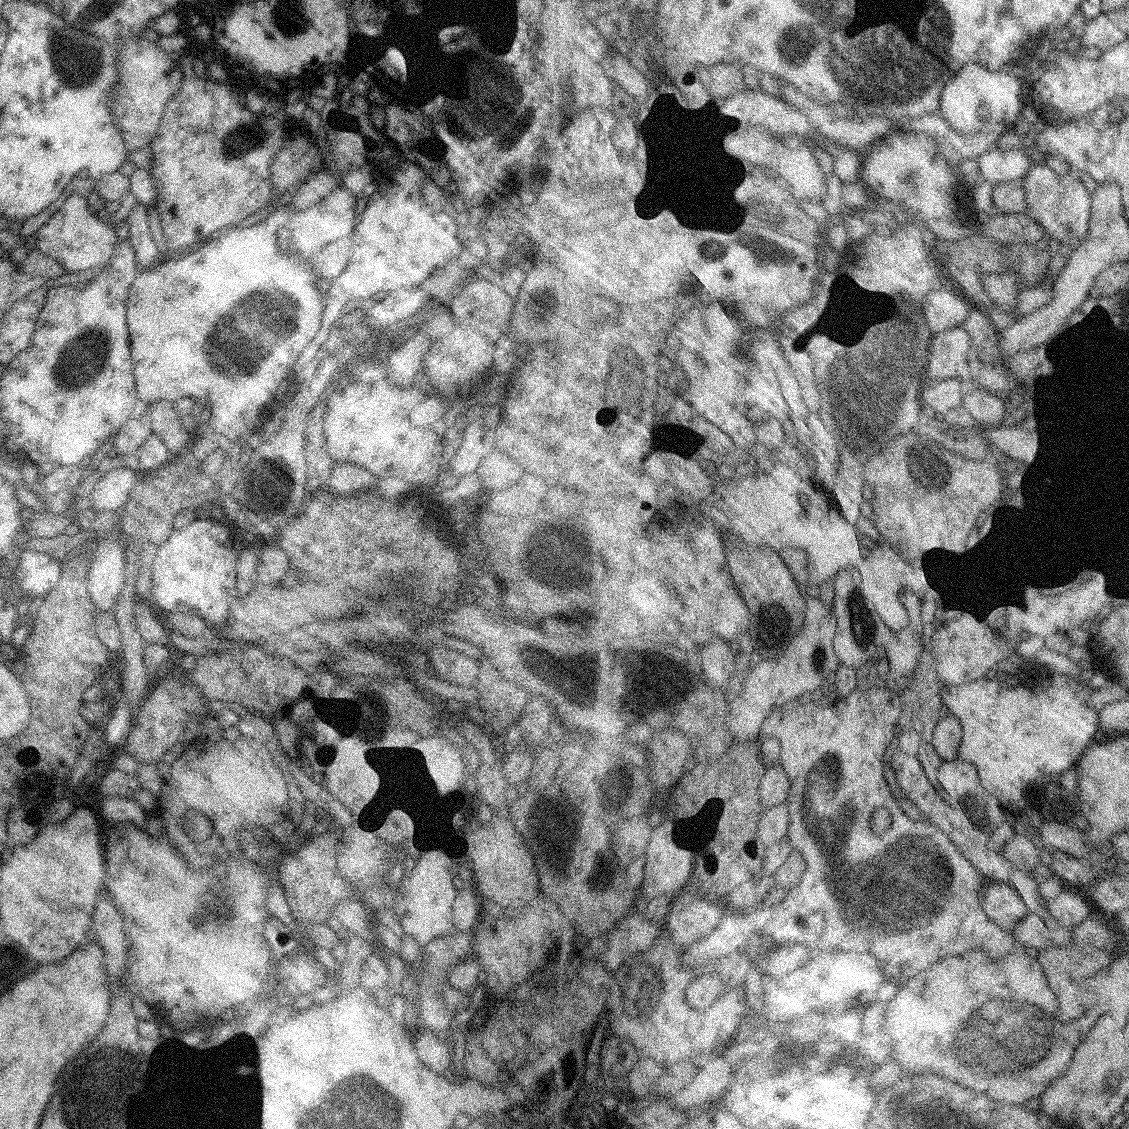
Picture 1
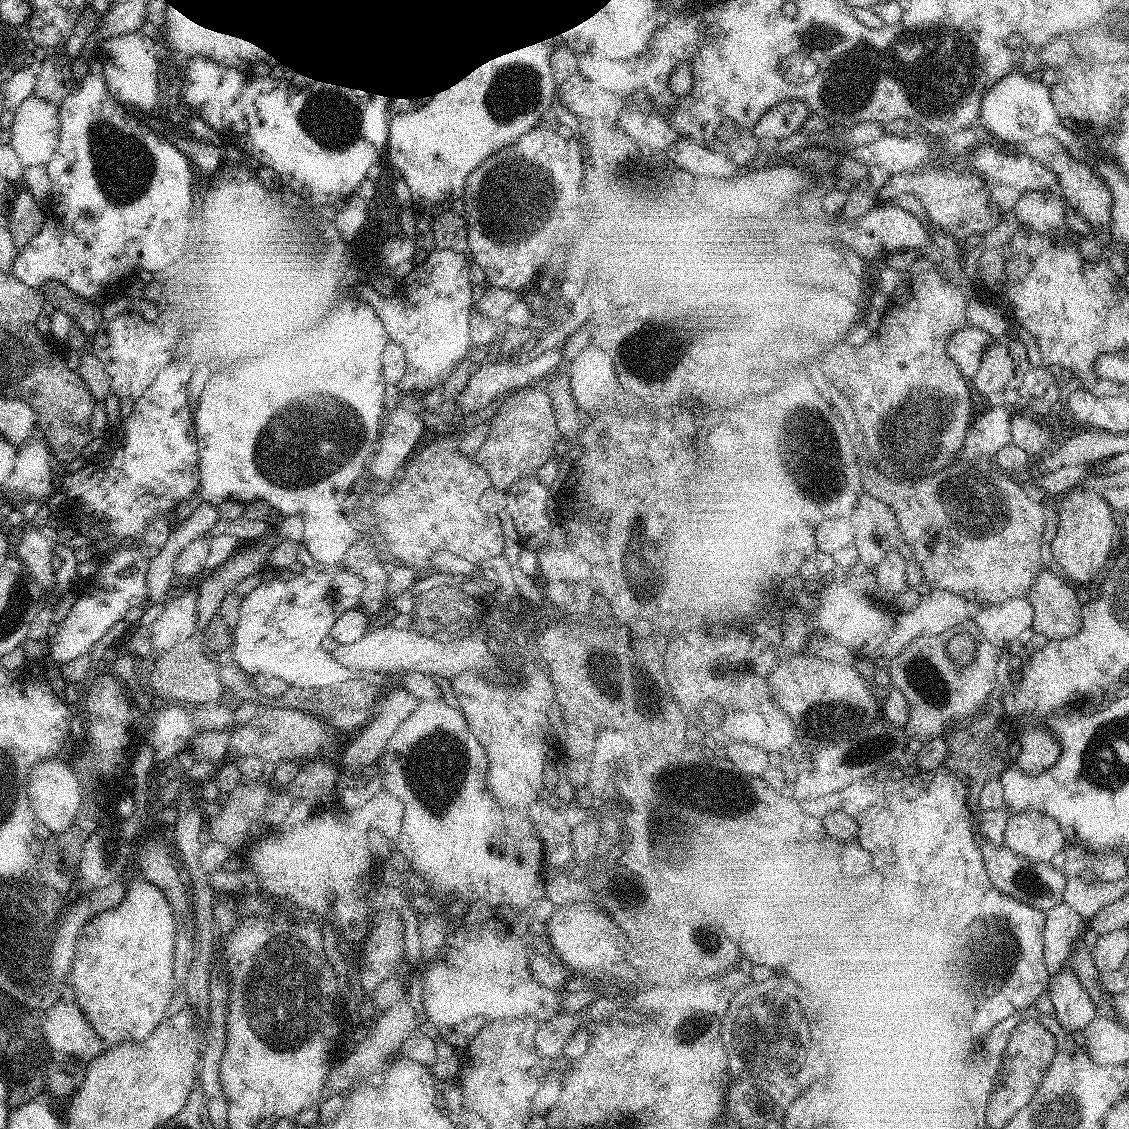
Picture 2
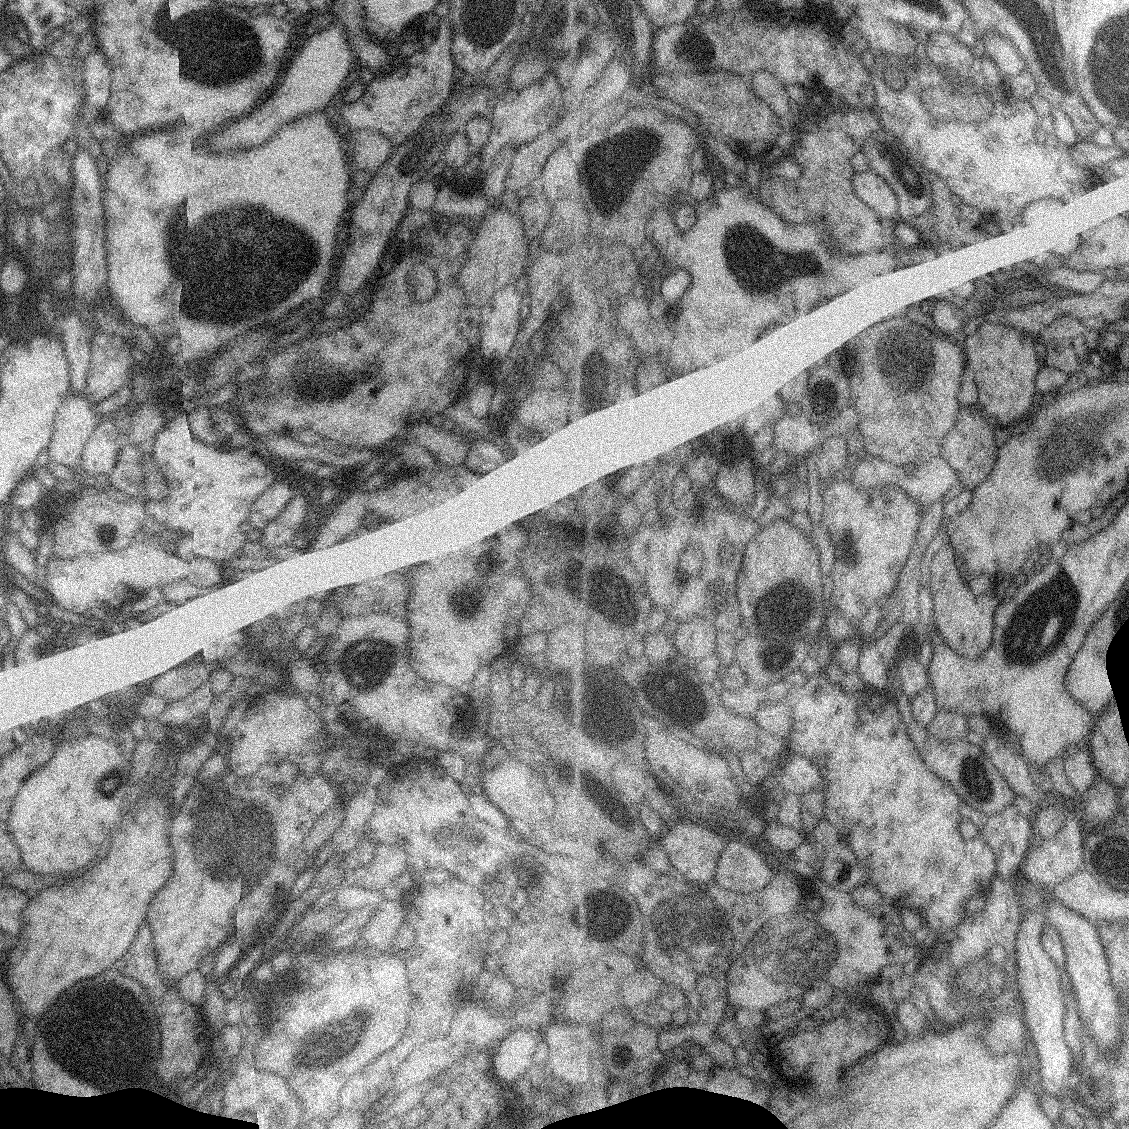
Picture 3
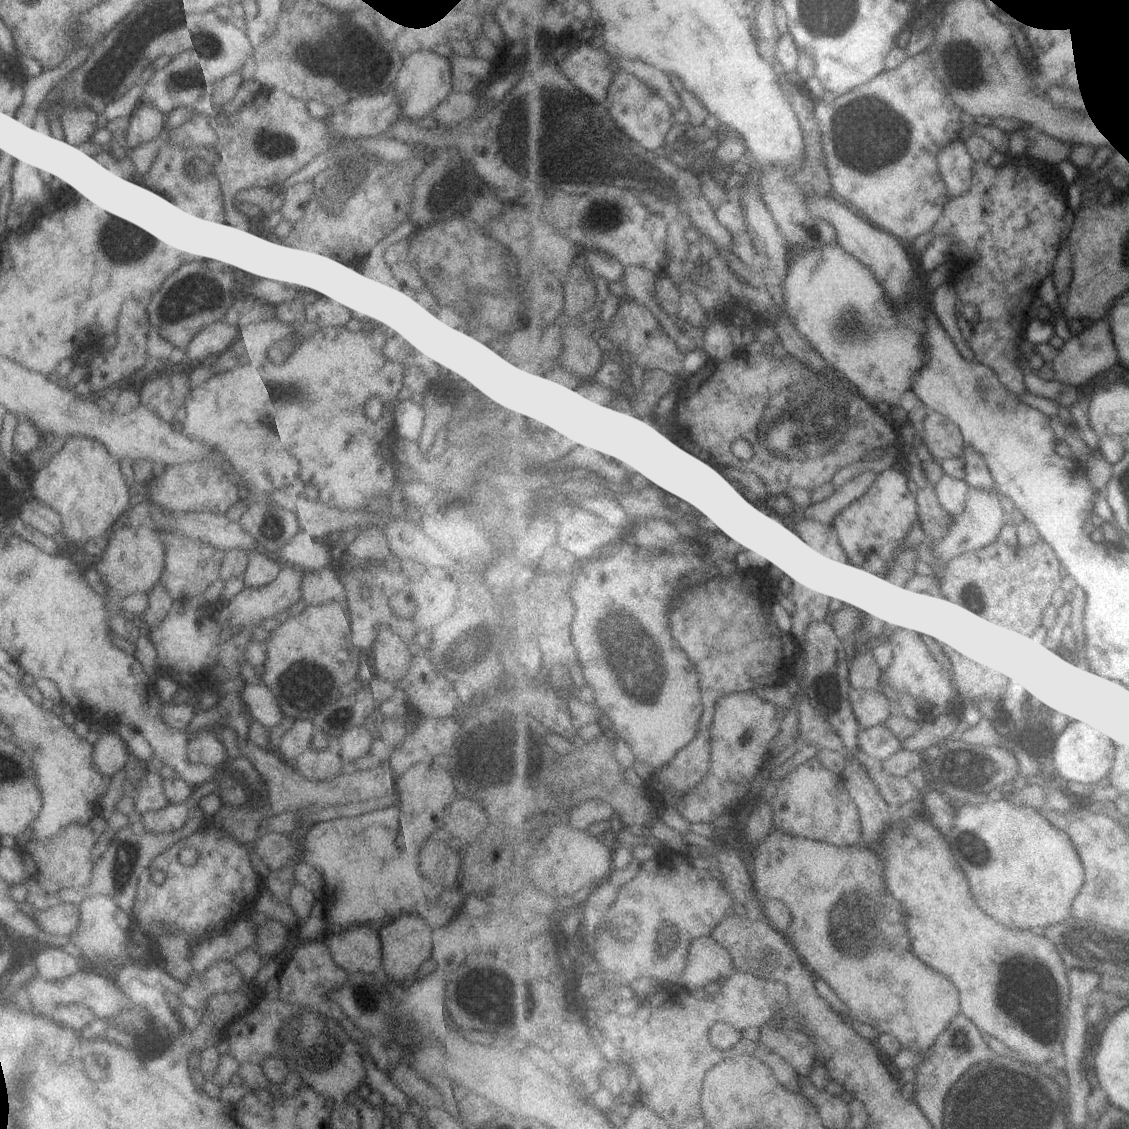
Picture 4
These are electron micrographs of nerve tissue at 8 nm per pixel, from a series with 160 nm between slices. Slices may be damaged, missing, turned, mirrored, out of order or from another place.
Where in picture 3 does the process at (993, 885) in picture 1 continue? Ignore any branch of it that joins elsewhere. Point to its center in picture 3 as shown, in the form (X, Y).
(1038, 978)

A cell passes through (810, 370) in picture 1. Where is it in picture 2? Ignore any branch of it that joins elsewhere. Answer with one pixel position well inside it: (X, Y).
(976, 528)

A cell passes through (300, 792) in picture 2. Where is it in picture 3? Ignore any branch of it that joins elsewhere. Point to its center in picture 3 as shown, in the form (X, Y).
(180, 680)

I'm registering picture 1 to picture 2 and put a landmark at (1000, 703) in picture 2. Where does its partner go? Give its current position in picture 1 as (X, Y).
(926, 668)

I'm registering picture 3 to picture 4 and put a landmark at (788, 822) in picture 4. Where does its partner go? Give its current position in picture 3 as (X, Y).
(313, 742)

